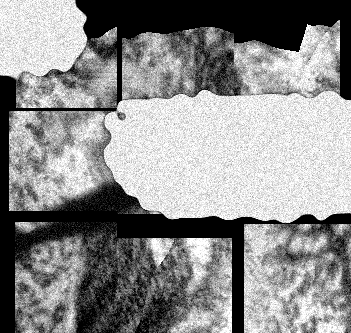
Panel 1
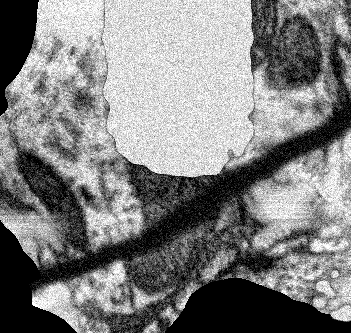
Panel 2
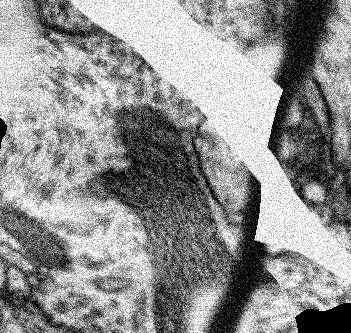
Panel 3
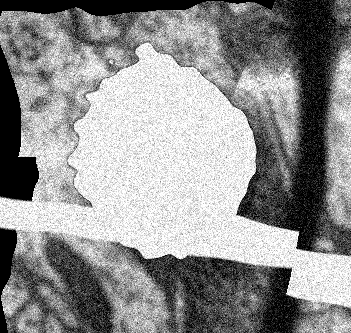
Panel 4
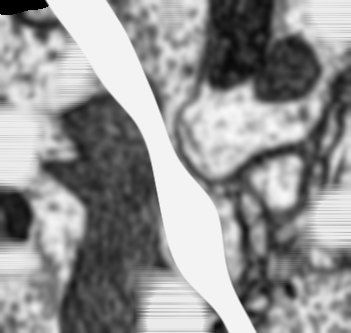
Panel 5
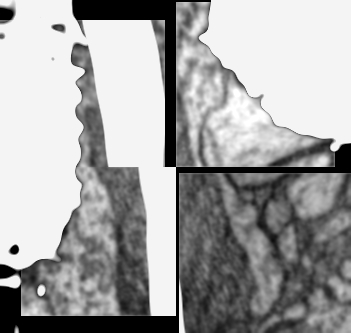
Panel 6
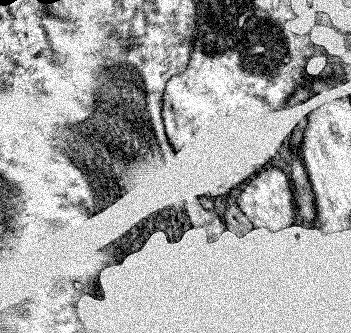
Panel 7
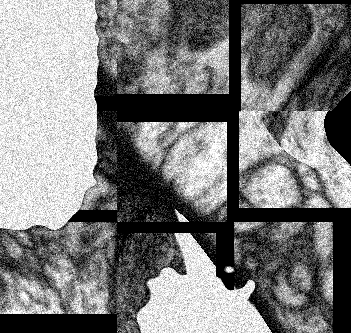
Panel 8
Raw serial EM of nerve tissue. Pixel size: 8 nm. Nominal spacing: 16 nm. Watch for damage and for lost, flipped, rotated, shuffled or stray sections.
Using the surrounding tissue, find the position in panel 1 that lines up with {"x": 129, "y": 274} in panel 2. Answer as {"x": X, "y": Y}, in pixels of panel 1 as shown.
{"x": 79, "y": 328}

